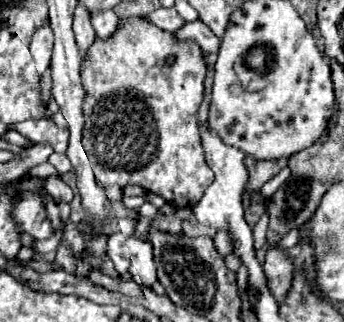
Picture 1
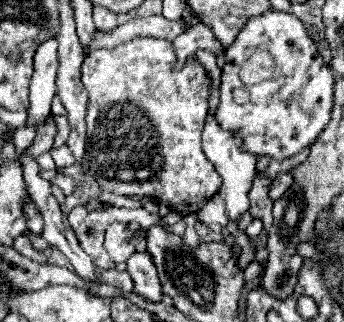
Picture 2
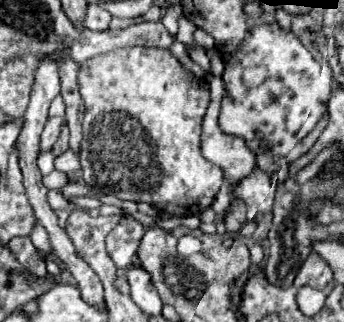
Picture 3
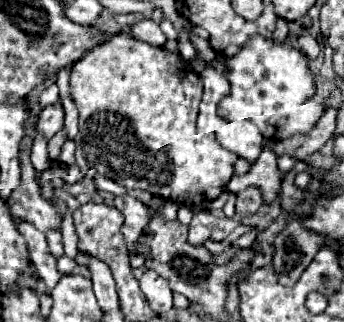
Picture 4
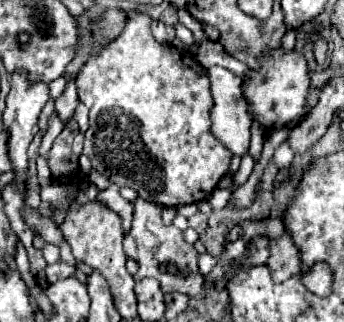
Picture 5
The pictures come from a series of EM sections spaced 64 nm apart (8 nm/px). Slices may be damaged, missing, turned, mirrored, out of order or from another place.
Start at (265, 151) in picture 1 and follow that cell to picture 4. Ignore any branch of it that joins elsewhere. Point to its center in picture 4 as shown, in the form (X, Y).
(271, 83)

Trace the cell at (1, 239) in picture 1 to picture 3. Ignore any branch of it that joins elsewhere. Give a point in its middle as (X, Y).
(11, 217)

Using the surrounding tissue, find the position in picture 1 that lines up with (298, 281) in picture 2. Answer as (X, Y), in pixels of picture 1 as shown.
(294, 274)

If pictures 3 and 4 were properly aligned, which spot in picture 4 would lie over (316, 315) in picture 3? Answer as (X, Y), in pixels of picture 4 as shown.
(322, 318)

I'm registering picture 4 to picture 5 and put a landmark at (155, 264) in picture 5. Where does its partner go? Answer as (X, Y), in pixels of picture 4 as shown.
(163, 261)

